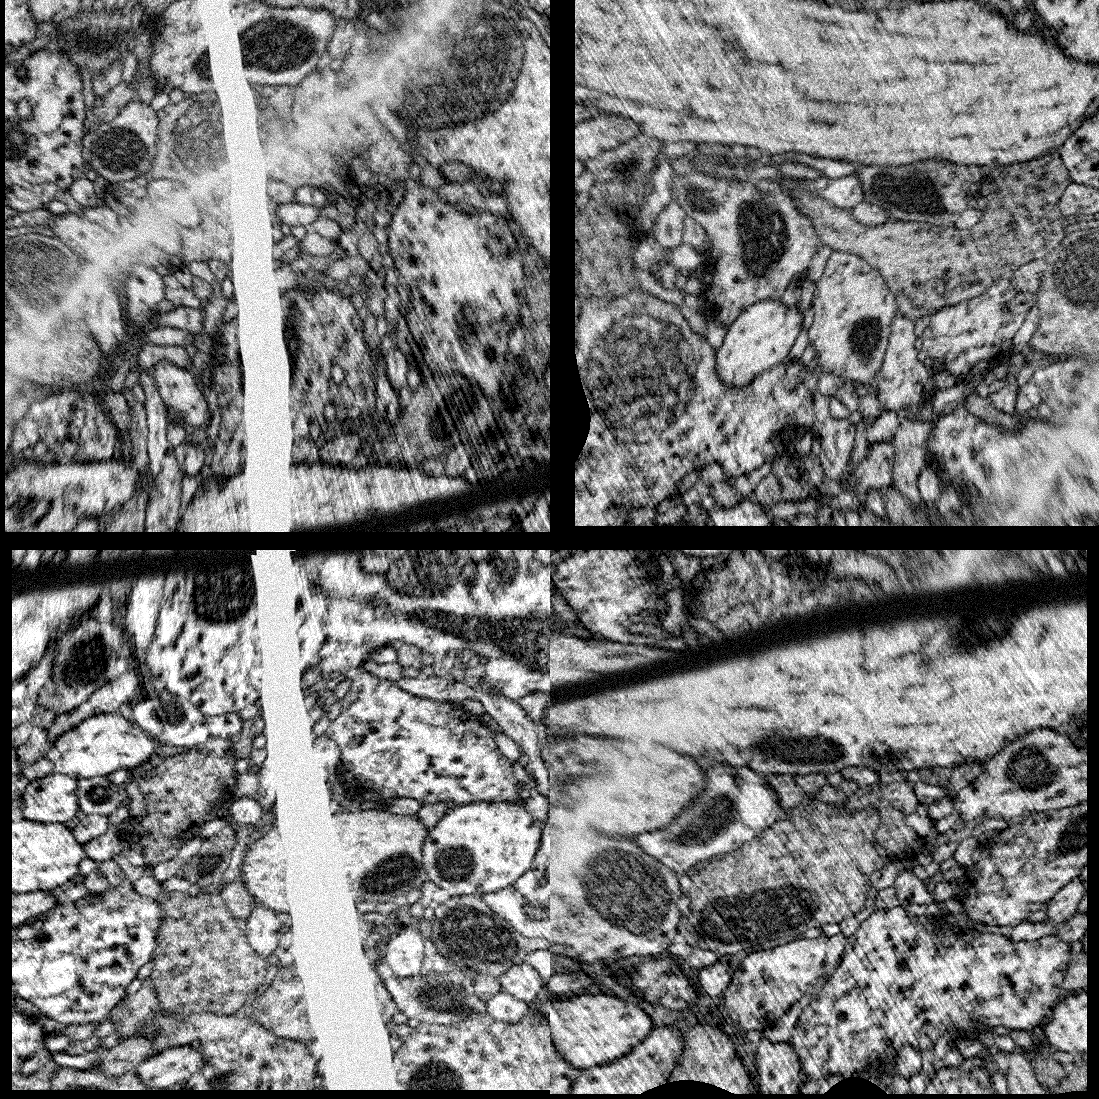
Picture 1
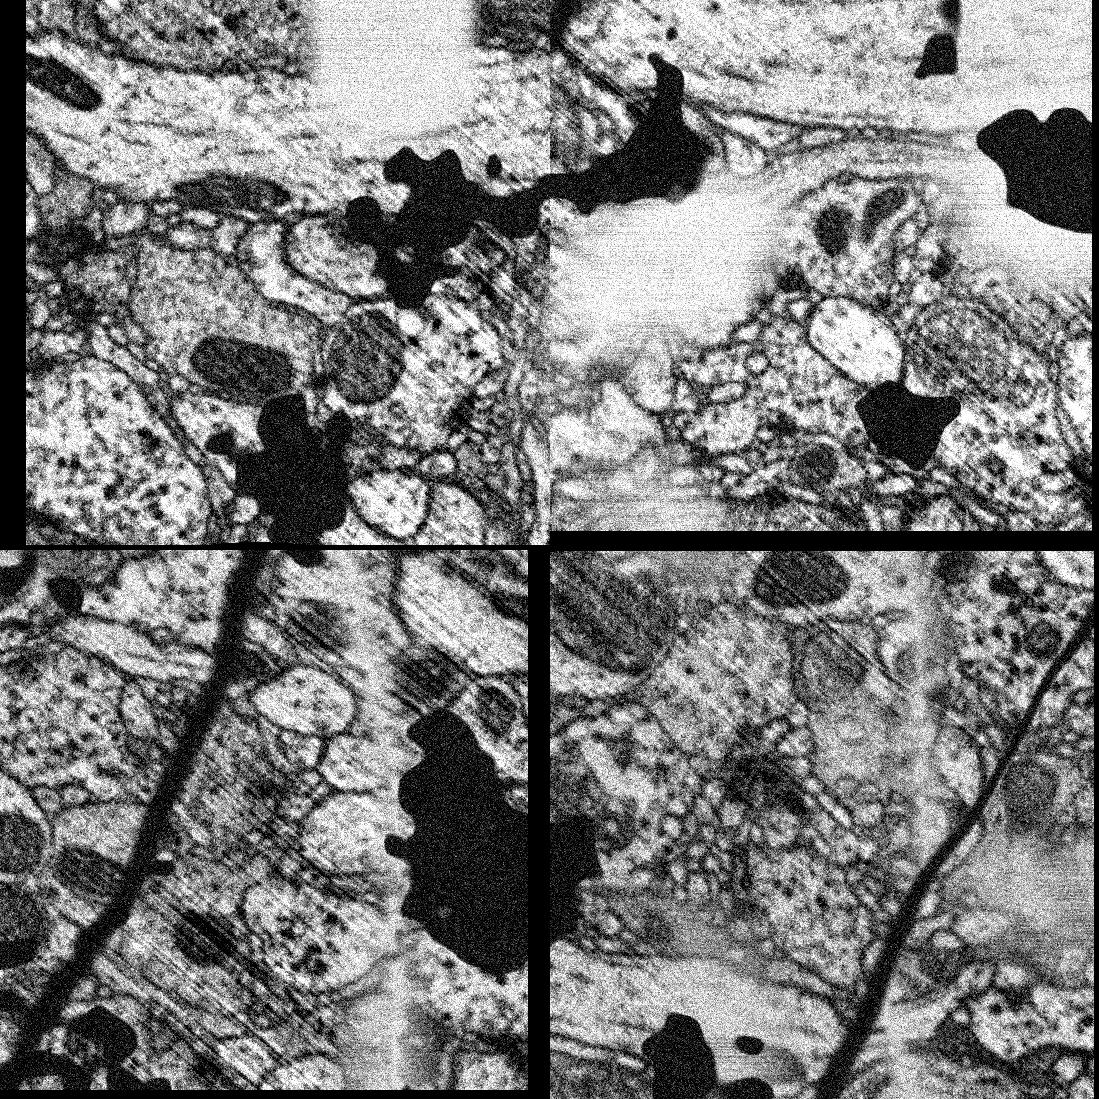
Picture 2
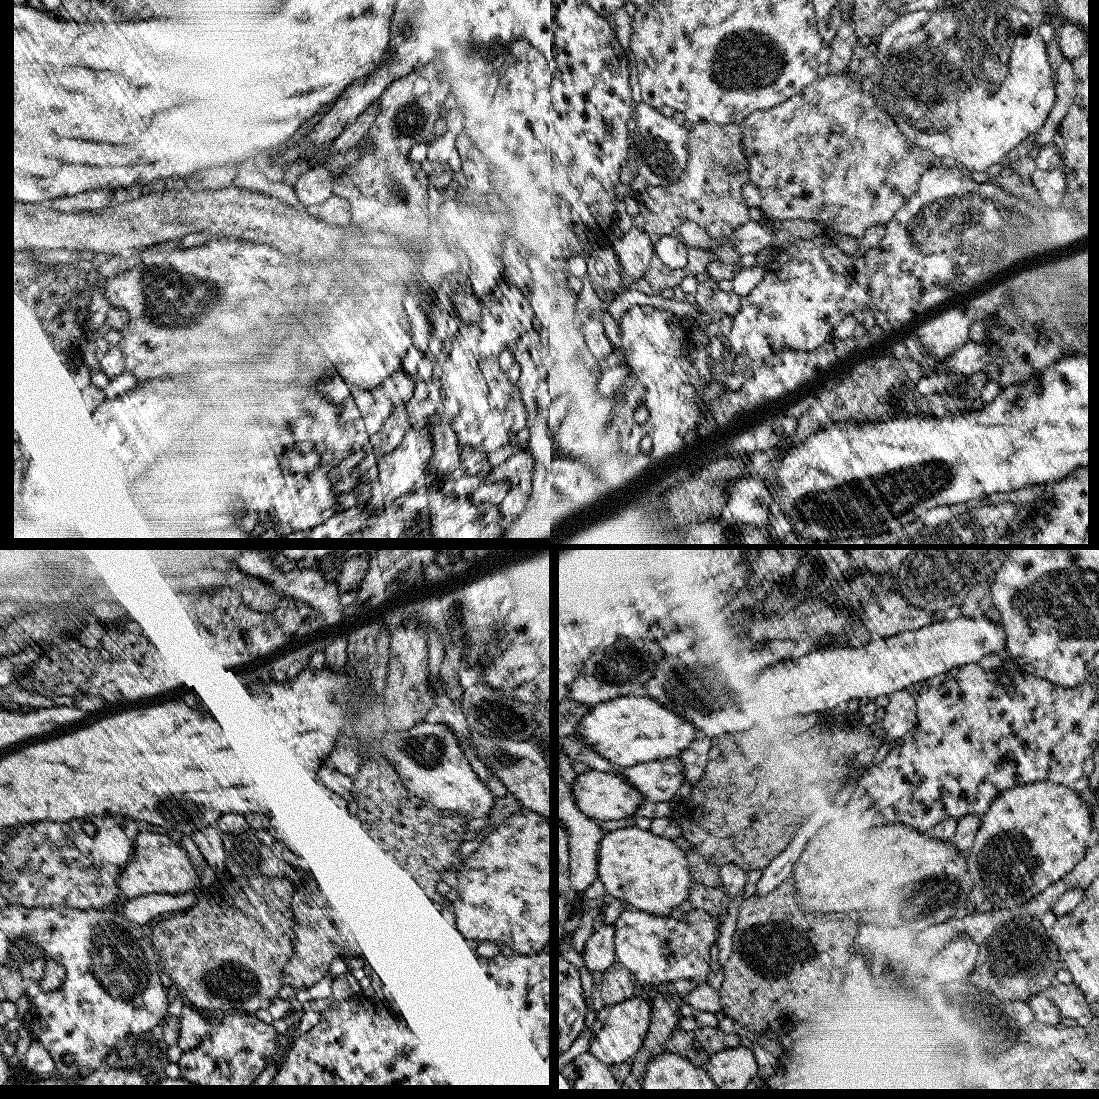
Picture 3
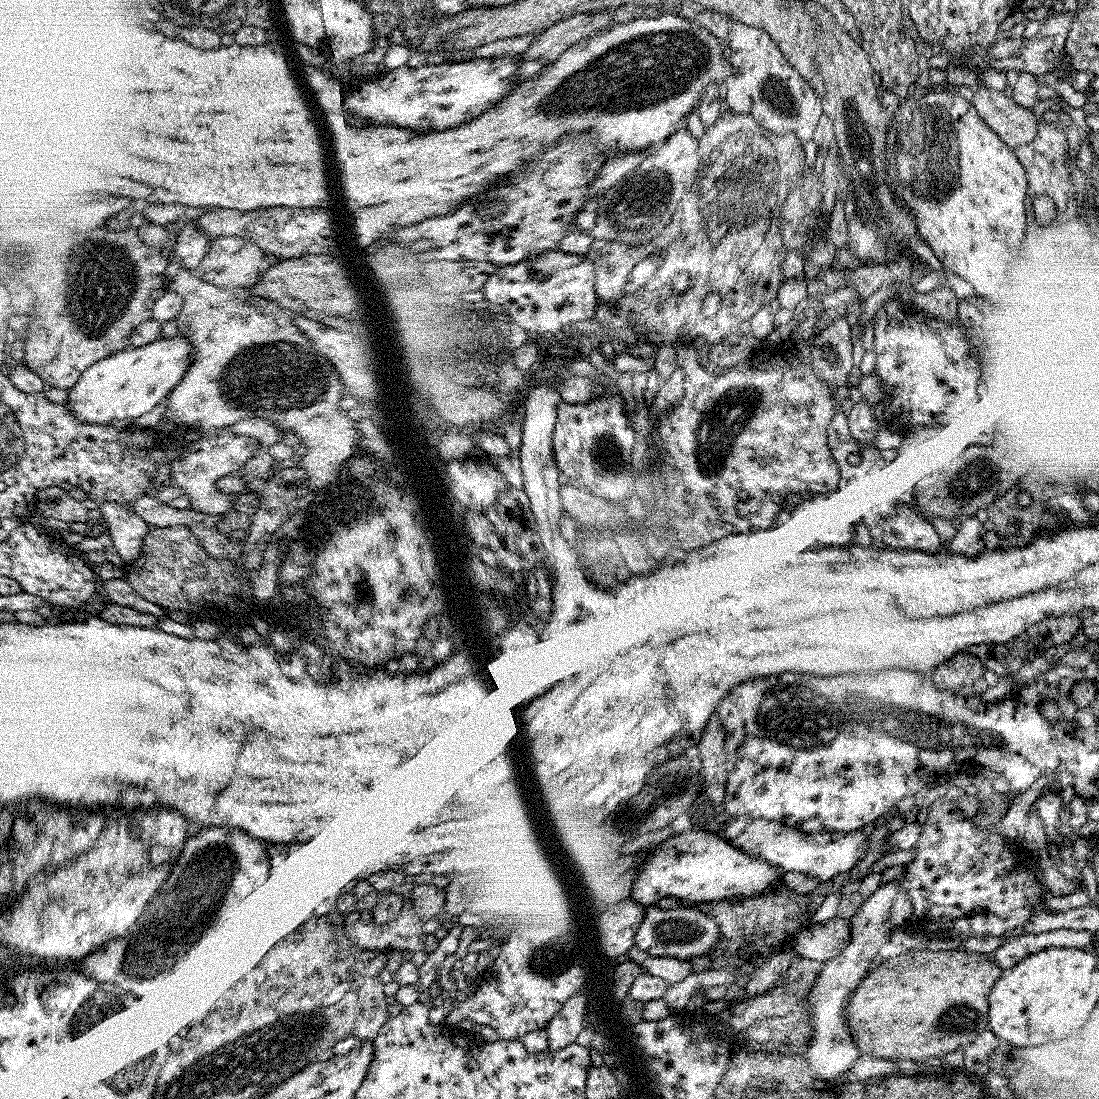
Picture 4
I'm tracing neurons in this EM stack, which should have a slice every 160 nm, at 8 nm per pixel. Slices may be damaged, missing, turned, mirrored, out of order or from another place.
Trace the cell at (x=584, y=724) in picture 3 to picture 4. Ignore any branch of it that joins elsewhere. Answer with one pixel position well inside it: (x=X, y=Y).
(x=688, y=865)

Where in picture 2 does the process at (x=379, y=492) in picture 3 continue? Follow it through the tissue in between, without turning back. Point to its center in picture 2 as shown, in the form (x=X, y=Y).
(x=651, y=383)

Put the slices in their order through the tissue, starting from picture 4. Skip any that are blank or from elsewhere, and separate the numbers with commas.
4, 1, 2, 3

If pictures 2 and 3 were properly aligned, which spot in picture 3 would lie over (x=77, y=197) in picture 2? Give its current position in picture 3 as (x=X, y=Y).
(x=371, y=793)

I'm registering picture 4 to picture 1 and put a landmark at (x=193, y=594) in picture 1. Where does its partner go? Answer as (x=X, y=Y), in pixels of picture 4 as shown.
(x=764, y=725)

